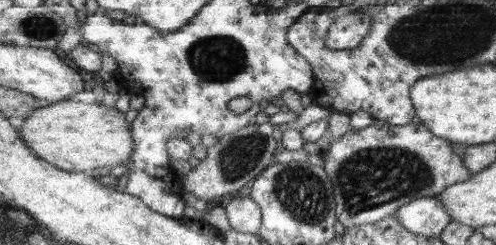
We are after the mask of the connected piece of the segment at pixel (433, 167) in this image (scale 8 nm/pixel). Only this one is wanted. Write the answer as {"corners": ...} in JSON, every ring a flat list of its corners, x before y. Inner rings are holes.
{"corners":[[388,124,383,127,367,127,361,131,350,131,341,139,332,142,321,154,325,158,324,168,334,185,338,221,344,228,377,223,382,219,396,215,399,208,422,197,437,197,455,183,461,183,475,177,461,155,455,153,453,142,437,137,425,124,409,125]]}

